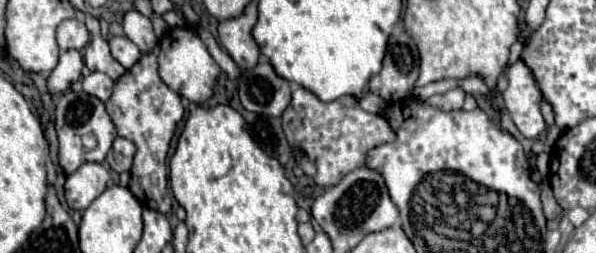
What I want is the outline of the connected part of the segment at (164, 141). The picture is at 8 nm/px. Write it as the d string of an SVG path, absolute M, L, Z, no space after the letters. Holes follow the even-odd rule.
M149 52L143 54L137 64L133 64L117 82L113 88L111 98L105 102L107 114L111 116L117 134L131 140L135 144L135 156L131 166L131 182L129 190L133 196L151 210L157 210L161 214L171 212L171 196L167 192L167 152L175 134L177 124L183 120L185 108L181 102L181 96L165 82L161 82L157 74L157 54ZM153 100L161 100L161 108L157 110L153 106Z

